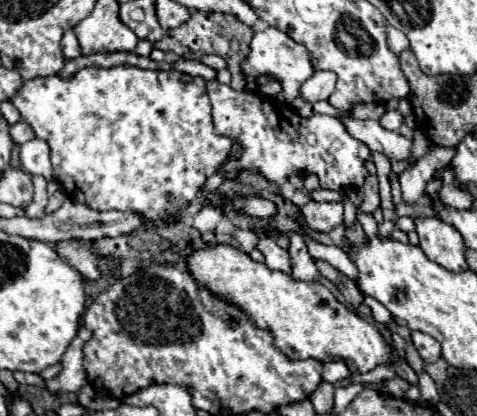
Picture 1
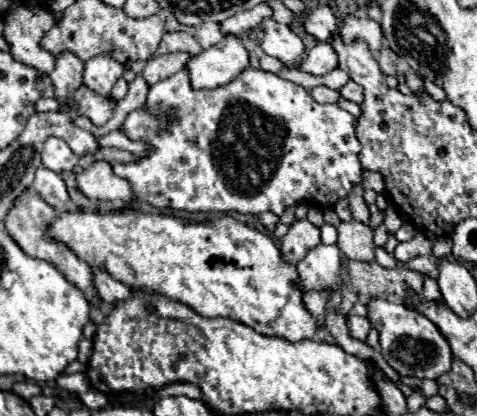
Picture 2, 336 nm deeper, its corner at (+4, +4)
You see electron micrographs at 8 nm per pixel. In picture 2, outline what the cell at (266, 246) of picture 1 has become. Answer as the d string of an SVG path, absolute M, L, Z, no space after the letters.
M318 244L314 250L310 250L296 266L300 276L300 288L306 290L330 290L340 292L342 280L342 260L340 260L340 248L336 244Z

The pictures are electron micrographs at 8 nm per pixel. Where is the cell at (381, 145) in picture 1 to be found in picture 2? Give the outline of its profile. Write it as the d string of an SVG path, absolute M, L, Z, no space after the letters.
M266 18L262 20L260 28L264 30L264 40L260 42L260 48L268 56L280 58L290 68L300 66L304 58L304 46L302 46L302 40L288 26Z

